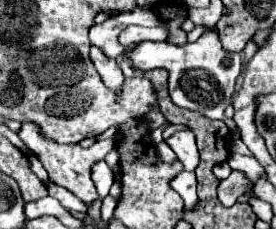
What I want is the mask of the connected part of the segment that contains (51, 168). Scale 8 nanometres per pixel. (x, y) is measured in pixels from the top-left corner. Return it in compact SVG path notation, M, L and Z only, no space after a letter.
M23 124L21 126L21 132L19 132L19 138L39 156L39 160L43 162L43 166L47 168L49 172L49 178L59 184L59 186L65 186L67 190L71 190L73 194L77 194L83 202L93 202L93 180L91 180L91 172L89 172L89 148L81 148L79 144L73 144L73 146L67 146L67 144L57 144L57 142L47 142L37 126L31 126L31 124Z

